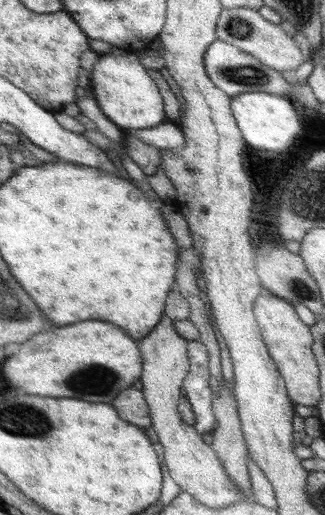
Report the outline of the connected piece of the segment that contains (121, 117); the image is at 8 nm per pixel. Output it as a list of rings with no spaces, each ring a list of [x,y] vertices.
[[[135,53],[101,54],[100,63],[92,71],[91,90],[103,113],[125,133],[159,127],[169,121],[162,89],[152,78],[150,69]]]

